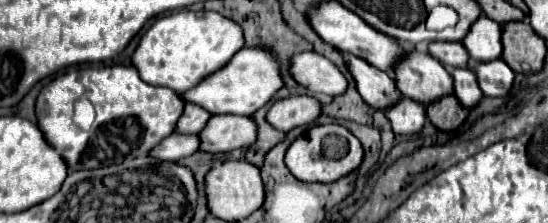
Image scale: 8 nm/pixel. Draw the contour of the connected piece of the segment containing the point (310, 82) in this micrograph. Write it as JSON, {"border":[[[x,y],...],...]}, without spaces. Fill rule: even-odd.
{"border":[[[300,52],[290,58],[290,76],[304,88],[312,92],[322,92],[328,96],[344,94],[348,82],[342,72],[324,56],[316,52]]]}

